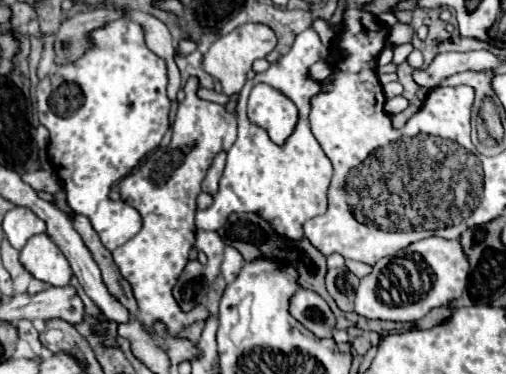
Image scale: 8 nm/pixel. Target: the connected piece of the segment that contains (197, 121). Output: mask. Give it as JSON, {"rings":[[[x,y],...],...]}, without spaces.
{"rings":[[[189,77],[183,91],[185,99],[179,103],[173,123],[173,137],[165,149],[149,153],[143,163],[119,181],[121,201],[135,207],[143,217],[141,231],[125,245],[113,251],[113,259],[121,269],[121,275],[131,283],[141,323],[151,327],[155,319],[167,323],[167,329],[177,335],[199,319],[207,319],[205,307],[183,313],[175,303],[171,289],[177,283],[183,267],[189,261],[189,249],[195,243],[195,199],[201,193],[201,181],[213,163],[215,153],[227,151],[237,139],[237,117],[229,113],[225,105],[211,103],[197,97],[199,79]]]}

